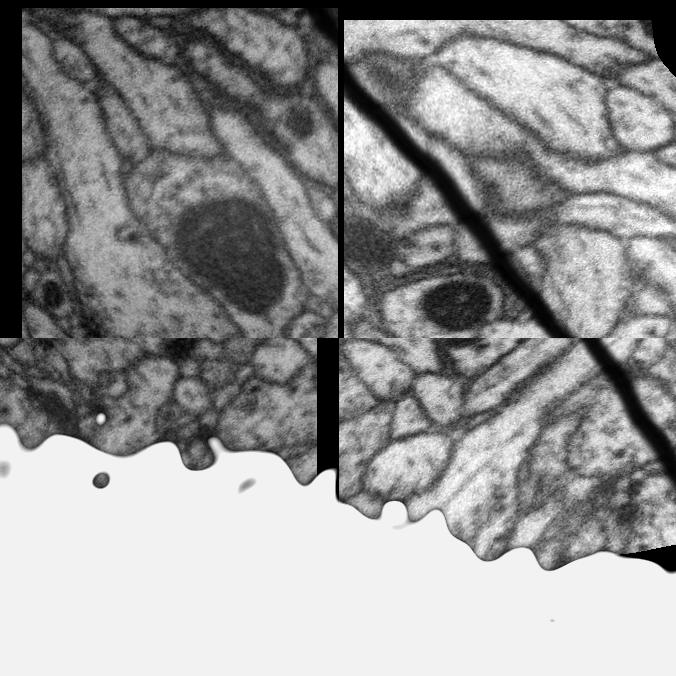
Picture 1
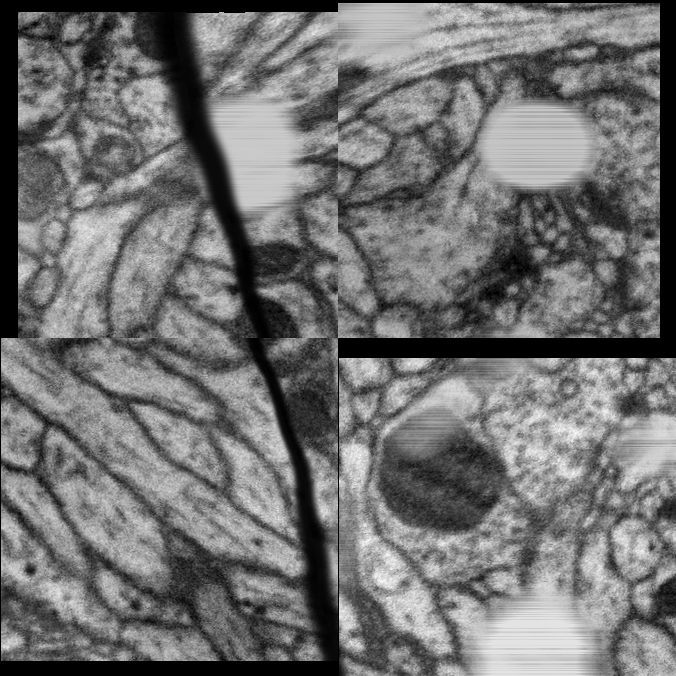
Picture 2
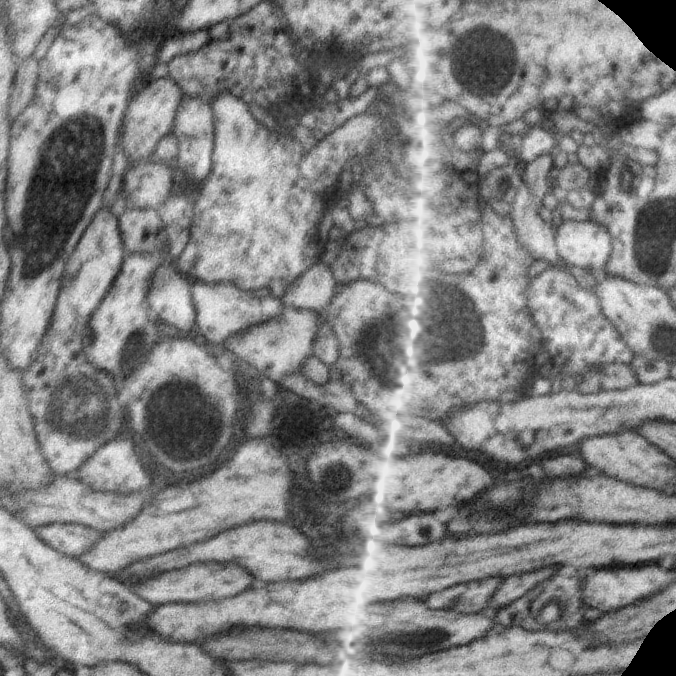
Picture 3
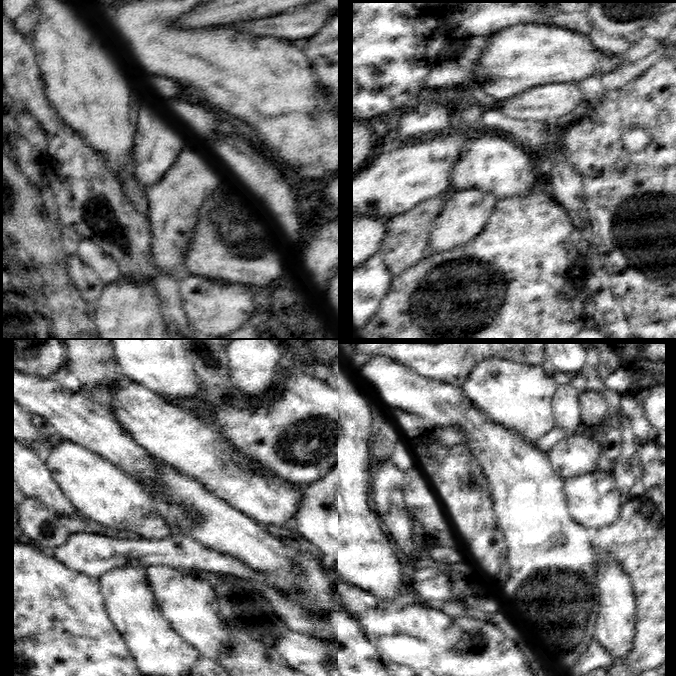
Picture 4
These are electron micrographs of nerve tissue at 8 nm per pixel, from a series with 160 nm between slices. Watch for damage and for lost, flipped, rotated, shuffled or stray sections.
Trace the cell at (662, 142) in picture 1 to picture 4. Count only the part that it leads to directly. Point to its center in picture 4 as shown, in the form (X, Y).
(98, 491)

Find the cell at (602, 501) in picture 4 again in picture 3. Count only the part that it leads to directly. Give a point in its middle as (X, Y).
(586, 244)

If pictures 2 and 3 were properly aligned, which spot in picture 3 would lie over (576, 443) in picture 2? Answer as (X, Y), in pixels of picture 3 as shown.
(470, 218)

